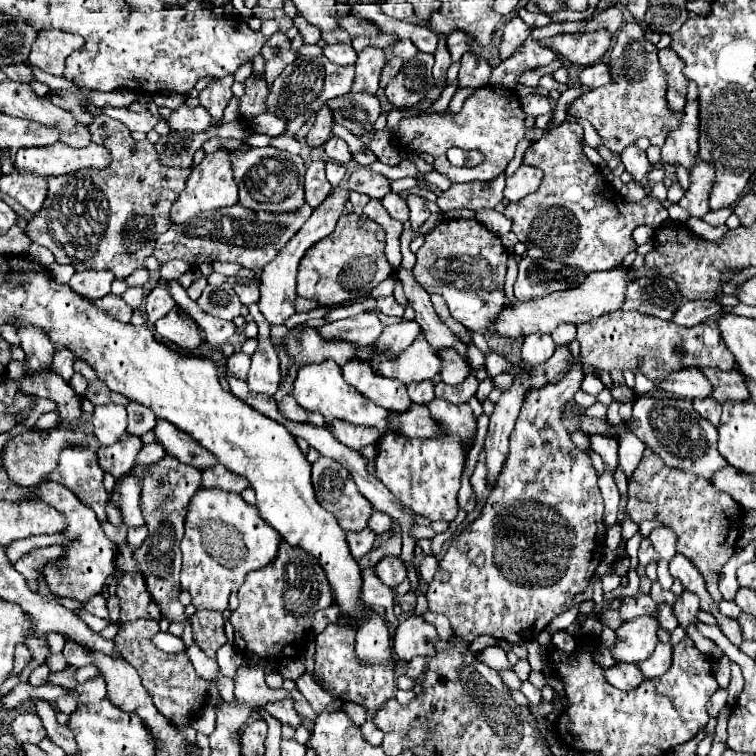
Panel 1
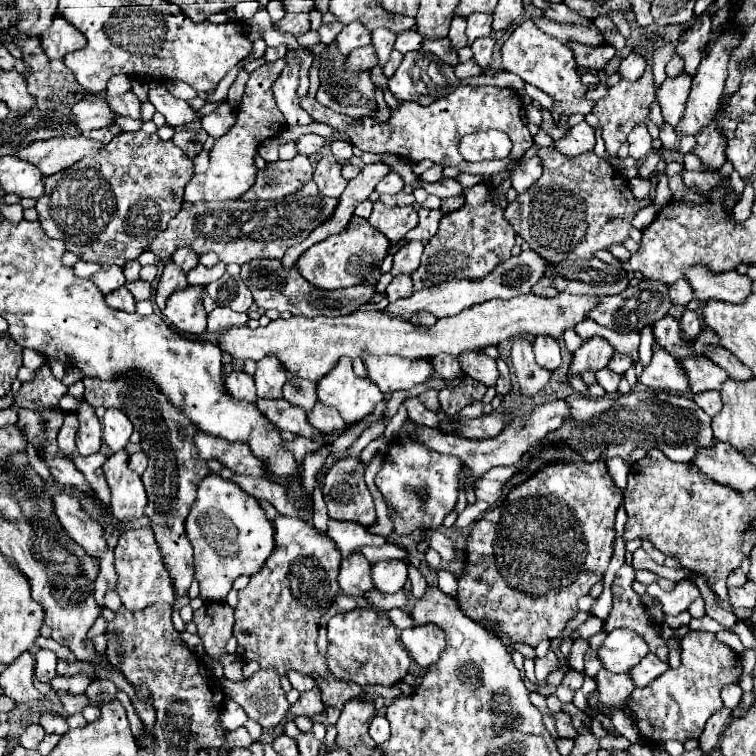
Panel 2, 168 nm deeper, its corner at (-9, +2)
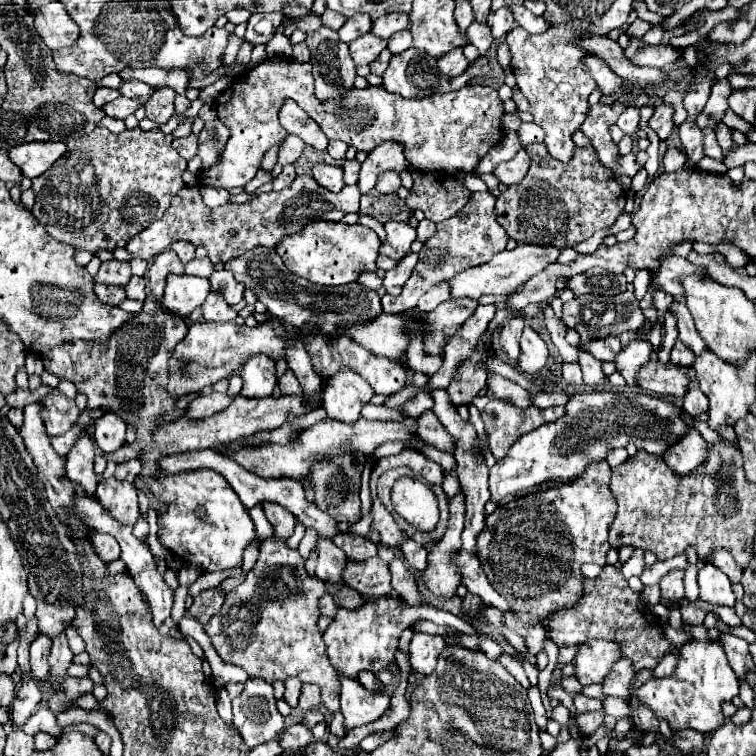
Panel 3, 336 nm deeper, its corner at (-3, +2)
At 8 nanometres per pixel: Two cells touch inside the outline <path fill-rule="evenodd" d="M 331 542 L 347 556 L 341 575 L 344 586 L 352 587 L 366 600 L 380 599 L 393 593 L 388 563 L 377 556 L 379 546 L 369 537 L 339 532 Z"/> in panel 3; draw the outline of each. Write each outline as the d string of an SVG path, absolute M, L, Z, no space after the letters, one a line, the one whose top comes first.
M353 532L336 534L331 538L332 544L343 550L347 560L363 562L371 557L377 556L379 546L370 541L369 537L356 535Z
M378 556L363 562L347 560L341 578L344 586L352 587L366 600L380 599L393 593L388 563Z

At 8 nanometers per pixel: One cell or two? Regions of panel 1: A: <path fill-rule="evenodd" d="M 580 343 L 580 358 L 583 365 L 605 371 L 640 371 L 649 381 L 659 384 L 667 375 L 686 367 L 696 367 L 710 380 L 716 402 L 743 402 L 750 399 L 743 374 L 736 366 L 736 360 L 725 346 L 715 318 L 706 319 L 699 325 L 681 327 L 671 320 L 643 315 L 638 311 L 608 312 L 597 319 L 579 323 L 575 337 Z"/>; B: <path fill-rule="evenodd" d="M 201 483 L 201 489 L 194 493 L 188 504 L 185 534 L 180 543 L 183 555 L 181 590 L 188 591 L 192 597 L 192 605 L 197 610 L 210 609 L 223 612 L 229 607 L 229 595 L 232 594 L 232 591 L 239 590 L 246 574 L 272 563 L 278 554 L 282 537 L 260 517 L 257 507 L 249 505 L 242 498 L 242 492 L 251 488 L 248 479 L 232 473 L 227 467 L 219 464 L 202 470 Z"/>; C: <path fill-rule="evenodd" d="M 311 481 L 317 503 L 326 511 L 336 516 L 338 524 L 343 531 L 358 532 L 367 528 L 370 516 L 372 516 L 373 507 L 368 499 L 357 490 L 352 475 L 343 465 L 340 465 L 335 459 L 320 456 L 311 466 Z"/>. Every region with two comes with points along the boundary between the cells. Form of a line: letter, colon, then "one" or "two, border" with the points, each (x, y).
A: two, border (736, 368), (721, 370), (705, 366), (699, 369)
B: two, border (202, 486), (219, 487), (240, 494)
C: one

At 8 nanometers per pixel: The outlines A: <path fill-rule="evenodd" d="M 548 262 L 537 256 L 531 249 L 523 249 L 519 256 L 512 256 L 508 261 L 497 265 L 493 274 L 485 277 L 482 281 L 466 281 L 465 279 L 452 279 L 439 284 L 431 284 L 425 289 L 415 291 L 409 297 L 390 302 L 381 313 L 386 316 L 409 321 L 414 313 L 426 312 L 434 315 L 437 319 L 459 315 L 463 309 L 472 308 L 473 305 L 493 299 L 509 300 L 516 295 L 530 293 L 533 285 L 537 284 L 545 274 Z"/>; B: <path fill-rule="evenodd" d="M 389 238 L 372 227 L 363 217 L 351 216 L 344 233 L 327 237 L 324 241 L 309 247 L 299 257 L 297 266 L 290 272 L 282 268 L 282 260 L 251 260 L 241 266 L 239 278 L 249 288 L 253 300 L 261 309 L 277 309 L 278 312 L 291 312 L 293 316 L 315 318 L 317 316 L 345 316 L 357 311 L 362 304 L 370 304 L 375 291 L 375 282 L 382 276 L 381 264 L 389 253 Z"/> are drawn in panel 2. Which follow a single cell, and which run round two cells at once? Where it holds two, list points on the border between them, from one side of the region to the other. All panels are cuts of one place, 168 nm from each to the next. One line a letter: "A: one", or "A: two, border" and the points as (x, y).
A: one
B: two, border (296, 268), (312, 286), (325, 290), (345, 288), (366, 282), (374, 283)

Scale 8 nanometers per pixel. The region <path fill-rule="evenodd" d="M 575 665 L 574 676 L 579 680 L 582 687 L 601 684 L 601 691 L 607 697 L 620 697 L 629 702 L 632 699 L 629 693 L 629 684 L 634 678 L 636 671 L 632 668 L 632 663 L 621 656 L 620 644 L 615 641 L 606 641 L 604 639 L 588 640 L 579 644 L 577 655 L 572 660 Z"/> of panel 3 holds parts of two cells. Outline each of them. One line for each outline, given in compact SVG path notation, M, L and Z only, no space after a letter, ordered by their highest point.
M604 639L588 640L579 644L577 655L572 660L575 665L574 676L579 680L582 687L600 684L603 677L615 661L621 657L620 644L615 641Z
M621 656L618 661L613 663L611 670L603 677L601 691L607 697L620 697L629 702L632 699L629 693L629 684L634 678L636 671L632 668L632 663Z

